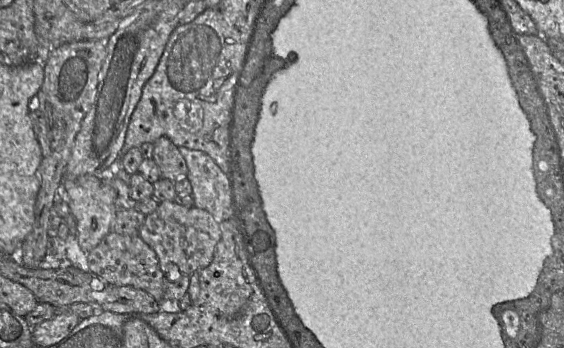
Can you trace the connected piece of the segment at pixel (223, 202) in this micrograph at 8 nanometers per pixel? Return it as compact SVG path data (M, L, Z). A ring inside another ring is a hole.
M185 147L178 151L186 162L194 207L208 212L218 224L232 217L227 176L206 153Z

